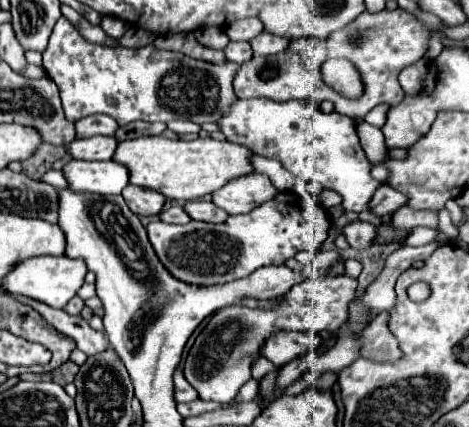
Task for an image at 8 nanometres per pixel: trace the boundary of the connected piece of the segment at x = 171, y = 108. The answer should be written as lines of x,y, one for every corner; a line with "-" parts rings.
63,16
57,20
49,46
43,52
43,68
59,86
63,110
71,122
89,114
107,114
115,118
119,126
135,120
191,120
195,124
205,124
217,122
237,100
231,82
239,66
233,62
209,64
181,52
159,50
153,44
143,48
93,44

